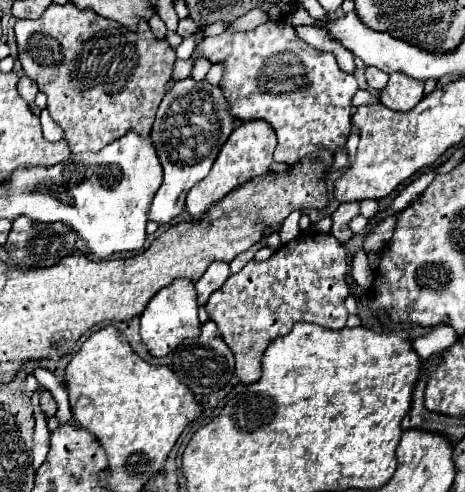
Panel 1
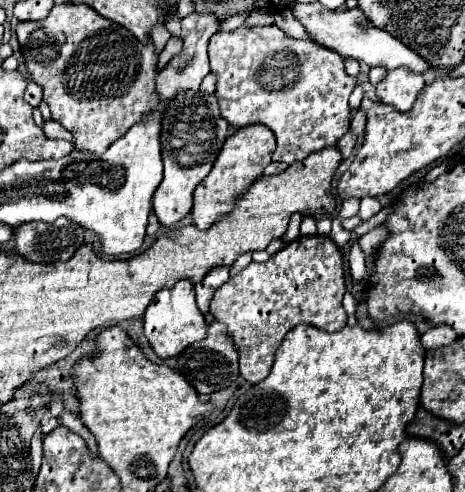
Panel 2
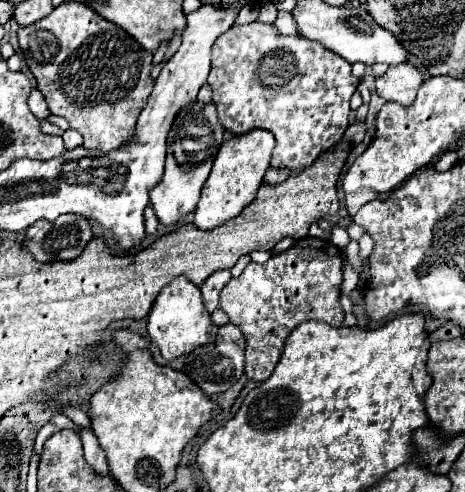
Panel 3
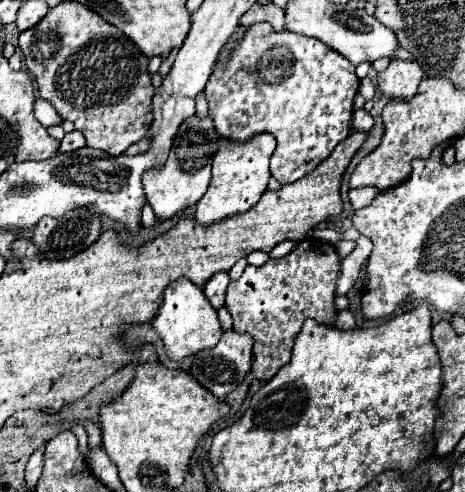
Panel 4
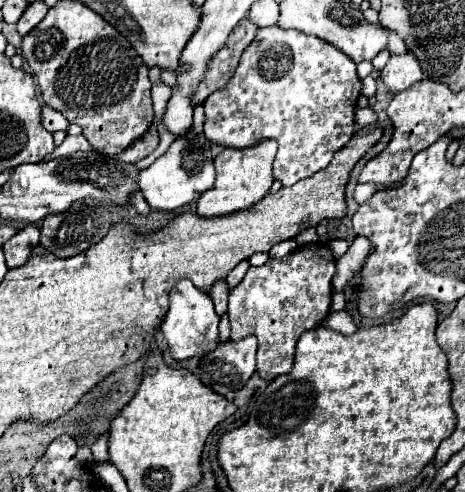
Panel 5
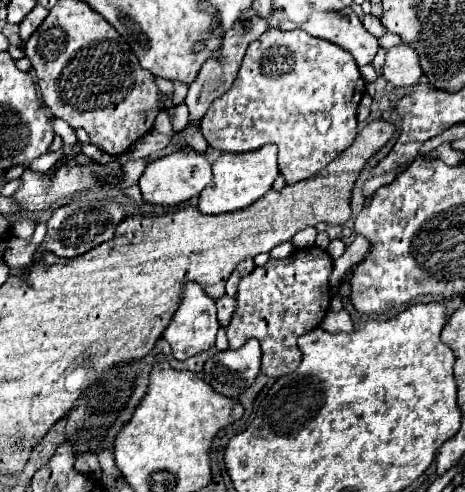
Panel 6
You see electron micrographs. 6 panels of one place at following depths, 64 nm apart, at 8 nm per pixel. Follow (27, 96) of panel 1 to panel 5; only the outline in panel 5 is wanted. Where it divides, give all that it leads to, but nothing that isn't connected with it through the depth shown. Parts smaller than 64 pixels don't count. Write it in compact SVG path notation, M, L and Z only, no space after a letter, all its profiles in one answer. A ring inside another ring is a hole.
M42 106L42 124L44 124L44 128L50 130L50 132L58 132L58 130L66 132L68 126L70 126L68 120L66 120L60 112L56 112L56 110L48 108L48 106Z

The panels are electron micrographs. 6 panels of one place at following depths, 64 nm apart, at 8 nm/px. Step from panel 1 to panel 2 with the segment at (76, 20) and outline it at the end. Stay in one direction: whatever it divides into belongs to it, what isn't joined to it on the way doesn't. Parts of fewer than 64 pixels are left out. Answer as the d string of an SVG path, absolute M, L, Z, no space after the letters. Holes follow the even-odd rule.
M58 4L52 8L48 18L40 22L20 22L16 34L22 46L26 68L32 74L34 82L44 90L44 102L50 106L54 120L74 134L74 146L78 150L102 154L120 136L124 136L124 132L128 132L128 128L136 124L144 112L152 110L152 106L158 104L154 84L154 78L158 74L158 56L154 52L154 44L138 42L126 28L102 18L86 4Z

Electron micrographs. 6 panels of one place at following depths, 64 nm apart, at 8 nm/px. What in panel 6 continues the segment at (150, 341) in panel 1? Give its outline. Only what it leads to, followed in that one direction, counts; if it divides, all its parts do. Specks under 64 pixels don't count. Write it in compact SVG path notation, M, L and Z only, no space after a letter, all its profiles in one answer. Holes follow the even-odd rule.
M192 282L192 284L186 284L184 298L182 298L180 308L174 314L168 330L164 332L164 340L172 346L172 354L176 360L186 360L204 350L210 350L214 346L218 328L220 328L220 324L216 318L216 302L196 282Z

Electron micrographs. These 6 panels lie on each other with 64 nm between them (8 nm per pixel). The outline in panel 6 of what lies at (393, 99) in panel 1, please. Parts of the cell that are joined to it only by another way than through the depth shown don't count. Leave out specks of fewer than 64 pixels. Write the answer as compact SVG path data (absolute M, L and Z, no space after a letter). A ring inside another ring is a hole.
M406 44L390 48L386 52L386 62L382 66L382 76L390 84L394 84L396 88L414 86L422 76L418 52L410 46L406 46Z

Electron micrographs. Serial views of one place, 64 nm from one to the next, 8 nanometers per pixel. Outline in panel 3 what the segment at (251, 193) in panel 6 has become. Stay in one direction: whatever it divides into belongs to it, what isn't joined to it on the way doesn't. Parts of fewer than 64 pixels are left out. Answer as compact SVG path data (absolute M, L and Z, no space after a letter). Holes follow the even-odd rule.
M256 130L248 132L248 136L232 136L226 140L216 154L208 184L204 184L204 192L194 212L194 224L200 230L216 228L226 220L238 216L254 198L258 188L264 184L264 174L270 168L270 156L274 150L274 136L272 132Z

